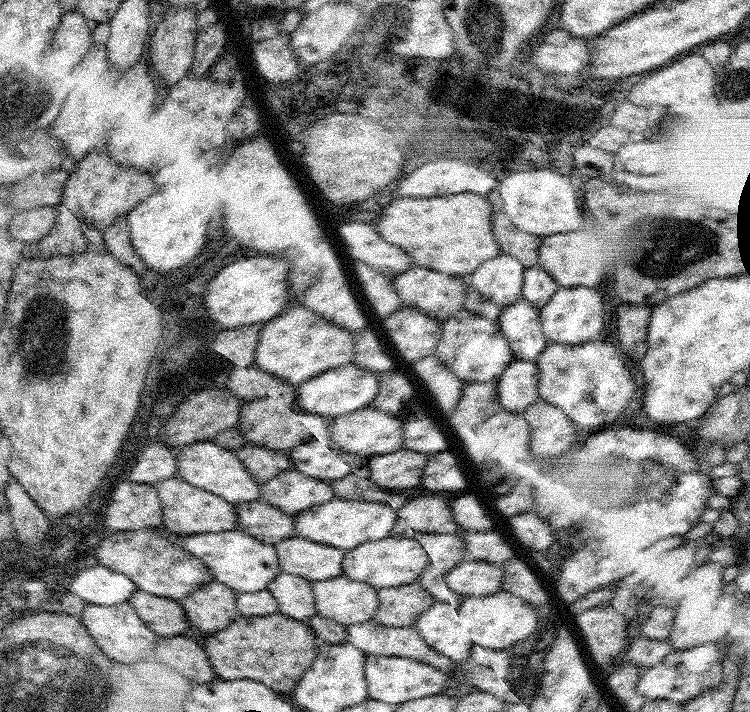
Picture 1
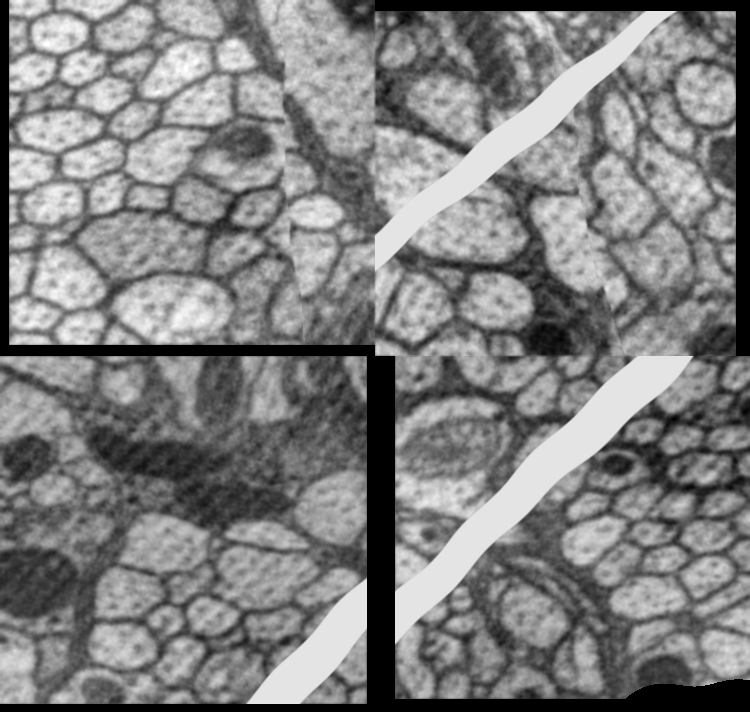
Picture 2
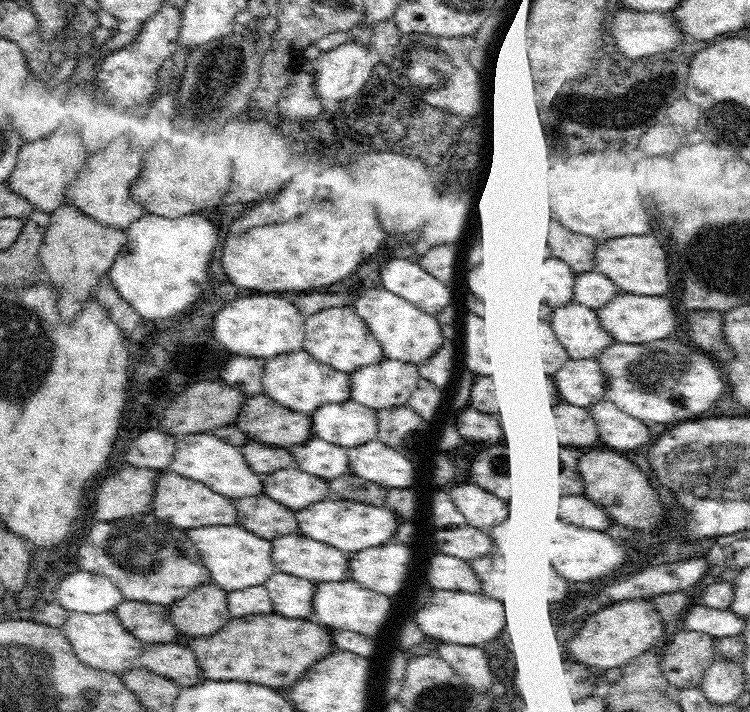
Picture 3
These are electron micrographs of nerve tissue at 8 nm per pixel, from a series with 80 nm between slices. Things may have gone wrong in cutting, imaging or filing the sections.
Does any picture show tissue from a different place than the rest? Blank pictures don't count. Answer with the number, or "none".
none

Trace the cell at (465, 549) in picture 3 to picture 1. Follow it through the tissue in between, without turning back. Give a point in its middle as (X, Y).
(494, 546)

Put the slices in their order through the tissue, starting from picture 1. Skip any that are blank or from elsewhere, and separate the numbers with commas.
1, 2, 3

